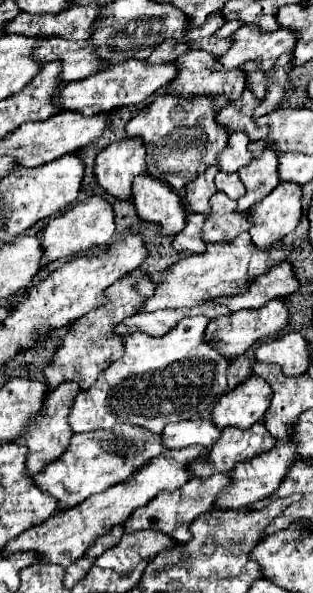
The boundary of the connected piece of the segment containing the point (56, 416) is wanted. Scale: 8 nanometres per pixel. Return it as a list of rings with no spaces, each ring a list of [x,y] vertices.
[[[62,383],[58,385],[52,393],[48,393],[48,401],[44,401],[44,417],[40,417],[40,421],[36,421],[36,425],[32,425],[32,429],[28,429],[28,437],[24,437],[24,441],[16,441],[28,447],[28,457],[26,457],[26,467],[28,467],[28,475],[36,475],[40,473],[48,463],[52,463],[56,457],[60,457],[70,443],[72,431],[68,427],[68,413],[74,405],[74,397],[80,393],[80,389],[76,387],[76,383]]]

